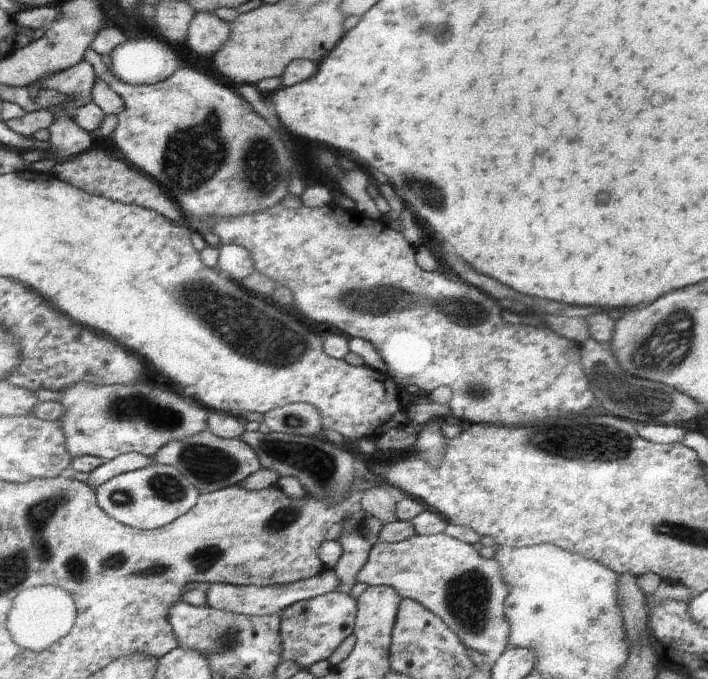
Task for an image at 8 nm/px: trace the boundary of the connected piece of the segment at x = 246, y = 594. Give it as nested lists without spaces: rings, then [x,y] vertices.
[[[325,568],[317,575],[293,582],[289,585],[272,585],[259,587],[256,585],[231,585],[230,583],[212,583],[205,592],[205,606],[221,611],[242,613],[243,615],[279,615],[291,604],[313,600],[320,595],[332,592],[338,586],[338,578],[332,569]]]

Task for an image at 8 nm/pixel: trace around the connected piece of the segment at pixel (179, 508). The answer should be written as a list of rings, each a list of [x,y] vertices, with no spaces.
[[[153,462],[150,466],[113,476],[95,489],[98,506],[114,520],[135,529],[154,530],[186,514],[201,492],[170,465]]]

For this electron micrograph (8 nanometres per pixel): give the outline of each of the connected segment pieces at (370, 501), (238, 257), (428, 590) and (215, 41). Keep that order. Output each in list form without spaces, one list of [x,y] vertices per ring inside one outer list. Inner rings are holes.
[[[371,473],[366,474],[375,480],[375,486],[365,490],[365,494],[360,497],[360,504],[363,508],[363,511],[366,513],[366,516],[374,516],[383,522],[393,523],[397,520],[396,518],[396,505],[397,502],[394,501],[394,498],[388,493],[386,487],[376,486],[376,477],[372,476]]]
[[[220,245],[217,270],[231,277],[235,282],[241,281],[255,271],[252,257],[246,248],[238,245]]]
[[[415,534],[395,543],[377,542],[371,547],[367,561],[358,571],[357,582],[392,587],[401,599],[419,602],[435,614],[458,635],[466,648],[498,657],[509,648],[509,622],[505,619],[504,601],[509,593],[508,583],[502,578],[500,563],[494,558],[483,558],[473,545],[450,538],[446,534]]]
[[[195,13],[189,24],[187,47],[198,54],[214,56],[226,46],[230,25],[212,13]]]

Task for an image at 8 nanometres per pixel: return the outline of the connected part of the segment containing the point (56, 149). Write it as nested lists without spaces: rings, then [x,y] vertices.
[[[62,104],[59,106],[54,107],[56,120],[48,128],[50,148],[44,150],[48,153],[48,157],[33,164],[32,170],[36,172],[50,173],[51,168],[60,161],[60,158],[71,159],[88,150],[95,143],[94,136],[80,128],[78,123],[68,116]]]

